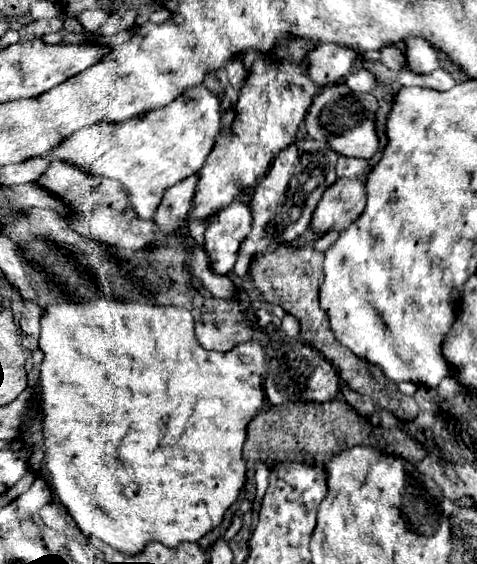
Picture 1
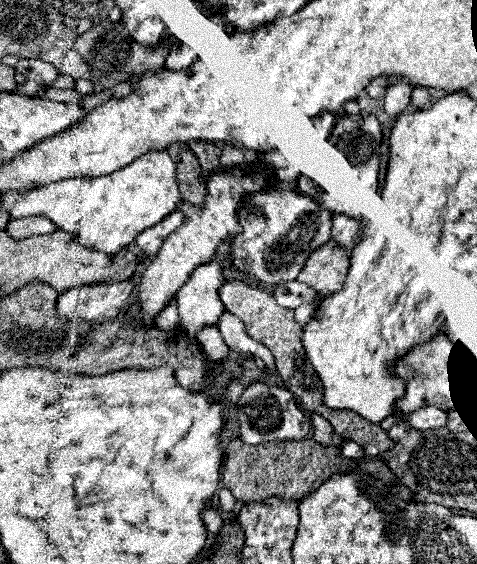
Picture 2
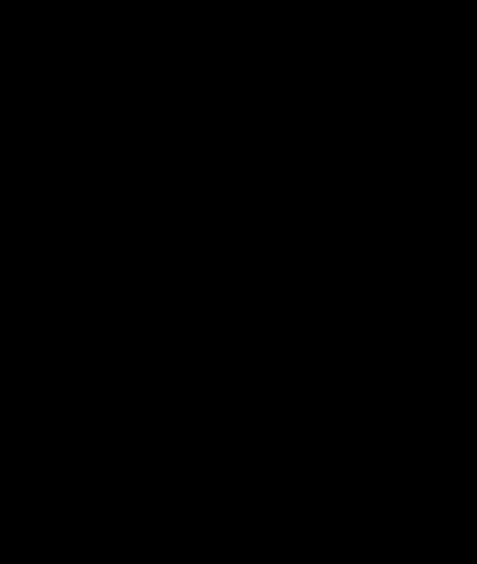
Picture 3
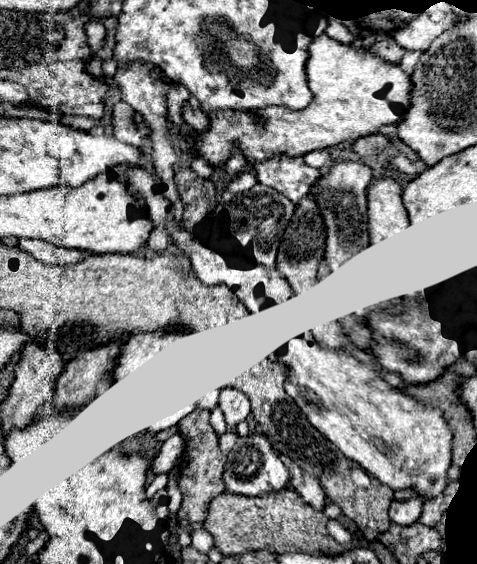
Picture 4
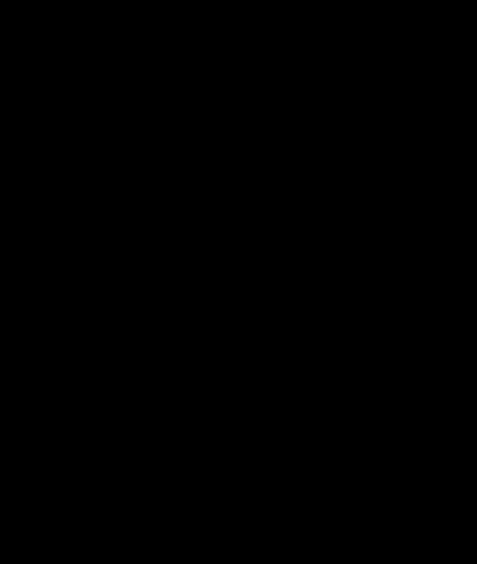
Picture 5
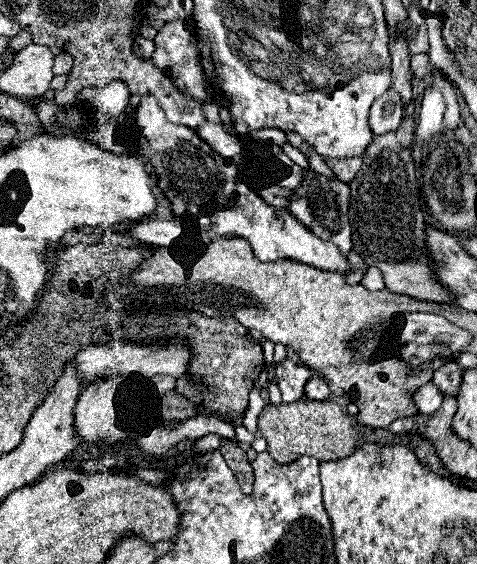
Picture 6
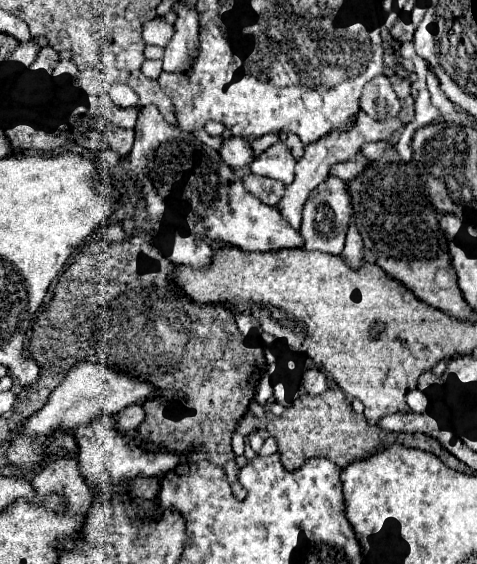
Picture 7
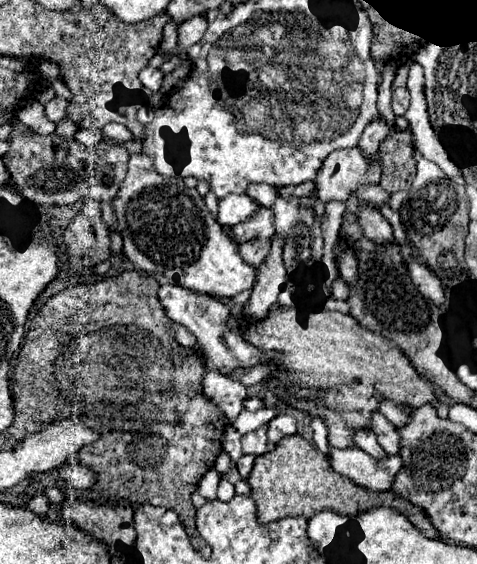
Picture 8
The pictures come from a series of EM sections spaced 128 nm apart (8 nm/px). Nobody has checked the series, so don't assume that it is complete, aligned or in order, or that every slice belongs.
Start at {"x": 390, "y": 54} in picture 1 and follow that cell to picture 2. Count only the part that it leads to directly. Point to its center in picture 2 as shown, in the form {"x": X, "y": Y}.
{"x": 378, "y": 88}

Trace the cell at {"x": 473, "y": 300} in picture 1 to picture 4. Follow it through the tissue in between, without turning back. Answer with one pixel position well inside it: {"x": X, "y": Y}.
{"x": 384, "y": 431}

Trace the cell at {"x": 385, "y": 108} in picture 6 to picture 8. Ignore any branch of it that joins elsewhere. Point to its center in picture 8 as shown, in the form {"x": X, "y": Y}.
{"x": 372, "y": 137}

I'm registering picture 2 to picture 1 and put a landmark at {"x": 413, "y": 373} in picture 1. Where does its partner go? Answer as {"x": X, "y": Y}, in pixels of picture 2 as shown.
{"x": 387, "y": 417}

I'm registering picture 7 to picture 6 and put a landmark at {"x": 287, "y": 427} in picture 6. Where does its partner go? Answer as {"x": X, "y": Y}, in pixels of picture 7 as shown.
{"x": 292, "y": 432}

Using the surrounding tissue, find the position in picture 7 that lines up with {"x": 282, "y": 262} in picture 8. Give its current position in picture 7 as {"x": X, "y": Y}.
{"x": 300, "y": 209}

